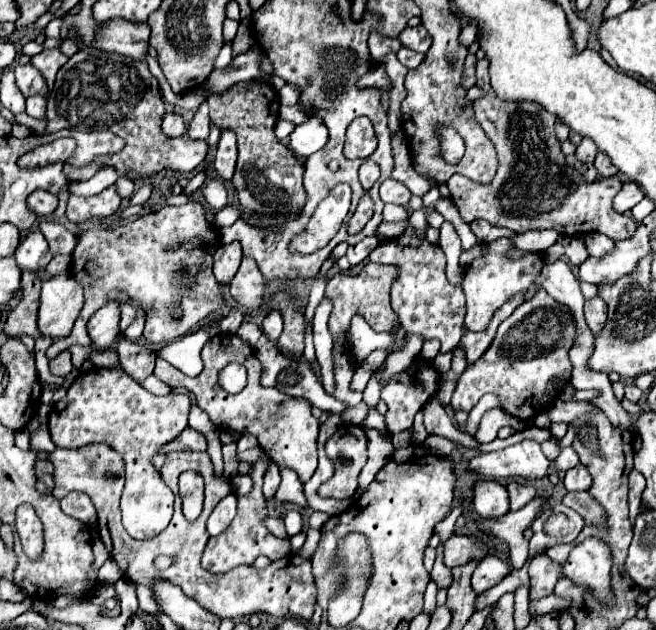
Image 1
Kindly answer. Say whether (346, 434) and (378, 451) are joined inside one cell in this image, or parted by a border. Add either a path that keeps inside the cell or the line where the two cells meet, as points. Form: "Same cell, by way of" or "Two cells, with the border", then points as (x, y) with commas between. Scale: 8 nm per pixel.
Two cells, with the border (359, 492), (358, 478), (361, 474), (361, 471), (363, 470), (363, 467), (367, 464), (368, 461), (368, 439), (366, 433), (364, 432), (364, 428)

